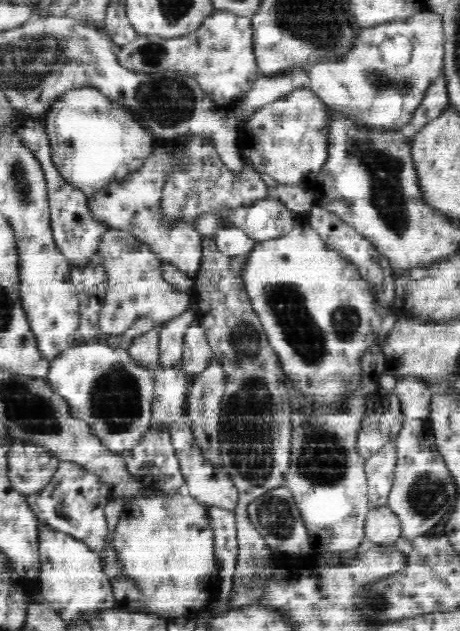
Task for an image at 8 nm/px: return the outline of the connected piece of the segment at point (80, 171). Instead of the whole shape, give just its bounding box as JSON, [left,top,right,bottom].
[45,85,154,198]

